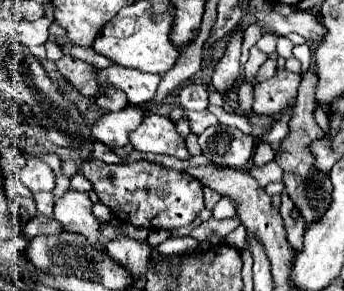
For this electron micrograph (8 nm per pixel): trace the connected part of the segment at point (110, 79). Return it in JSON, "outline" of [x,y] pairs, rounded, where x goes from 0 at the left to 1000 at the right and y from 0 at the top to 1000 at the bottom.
{"outline":[[[317,223],[305,237],[282,244],[282,285],[299,299],[323,306],[352,306],[375,354],[410,361],[433,354],[462,299],[468,265],[462,258],[433,258],[433,251],[404,251],[392,237],[358,237],[346,223]]]}

